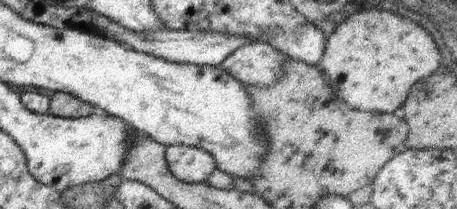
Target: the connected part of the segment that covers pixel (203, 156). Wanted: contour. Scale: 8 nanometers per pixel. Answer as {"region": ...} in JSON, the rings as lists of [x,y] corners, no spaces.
{"region":[[[168,146],[165,149],[165,158],[172,175],[189,184],[206,183],[217,168],[210,153],[194,146]]]}

